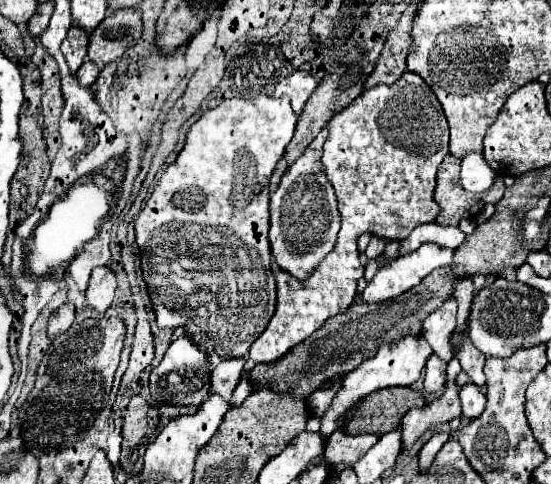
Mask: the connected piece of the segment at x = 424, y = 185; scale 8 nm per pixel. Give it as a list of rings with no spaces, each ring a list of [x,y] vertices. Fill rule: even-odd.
[[[403,73],[393,85],[373,87],[363,91],[349,107],[335,113],[327,123],[329,137],[323,145],[323,173],[327,181],[333,185],[337,195],[337,209],[341,213],[341,229],[337,235],[337,243],[331,253],[323,257],[323,261],[315,267],[315,271],[307,279],[297,279],[285,269],[273,271],[277,281],[277,307],[271,317],[267,329],[261,337],[251,345],[249,357],[255,363],[273,363],[283,357],[291,347],[305,341],[311,333],[315,333],[329,317],[343,313],[355,299],[357,283],[364,277],[364,268],[360,264],[357,240],[361,233],[371,233],[381,239],[405,239],[417,225],[433,223],[439,215],[439,205],[433,199],[435,189],[435,173],[443,157],[449,153],[449,127],[437,101],[435,93],[417,73]]]

